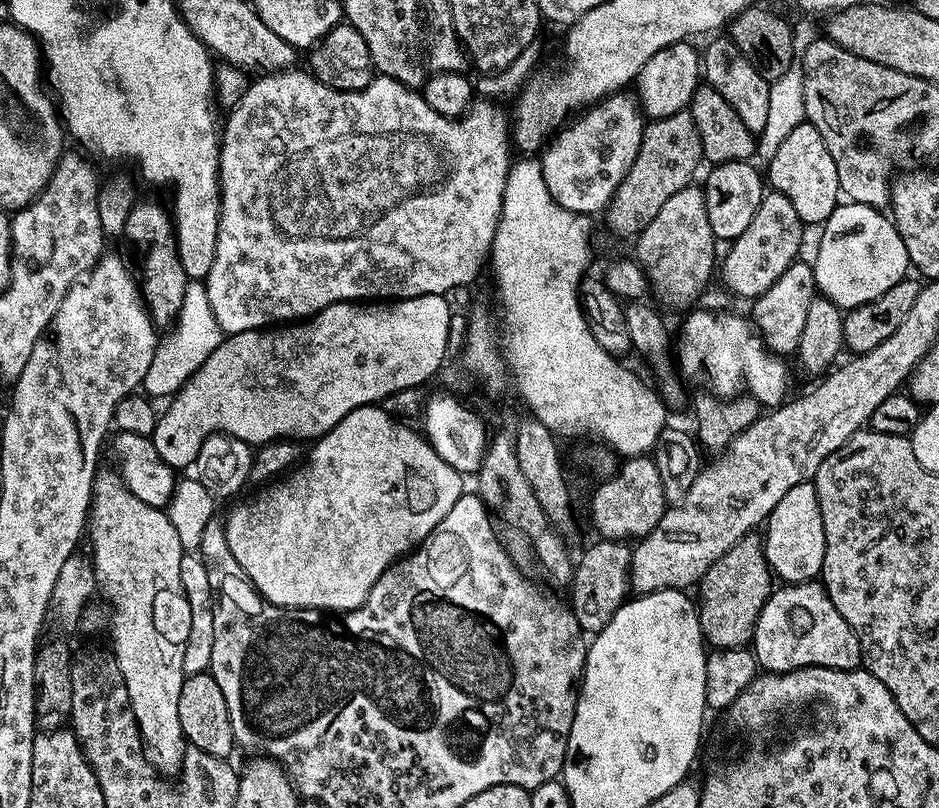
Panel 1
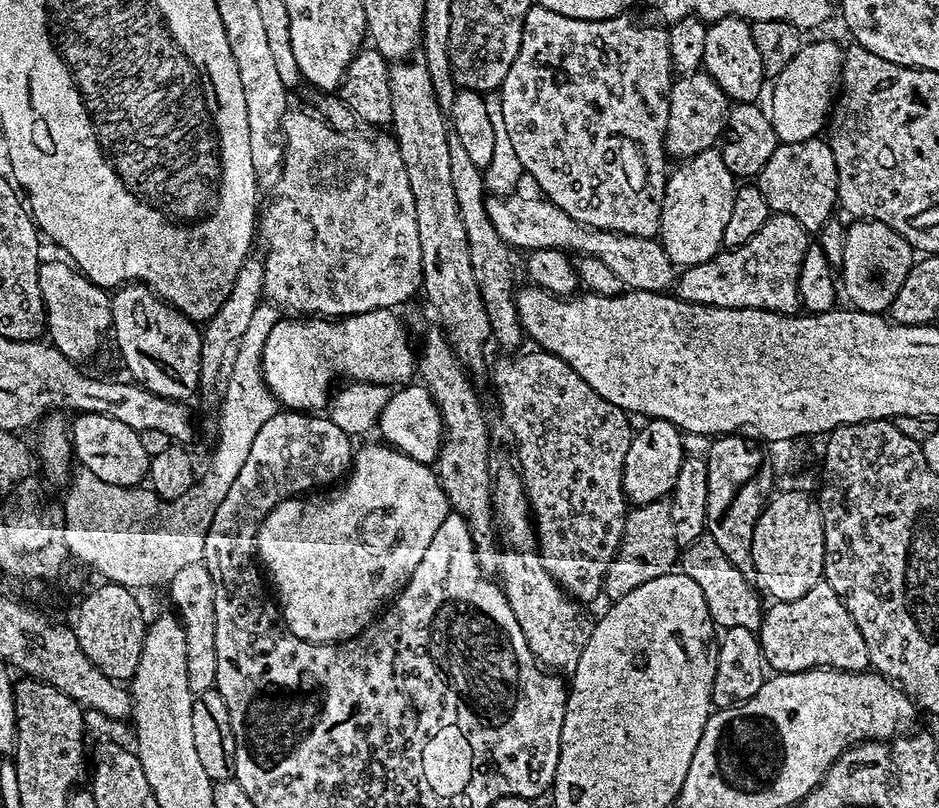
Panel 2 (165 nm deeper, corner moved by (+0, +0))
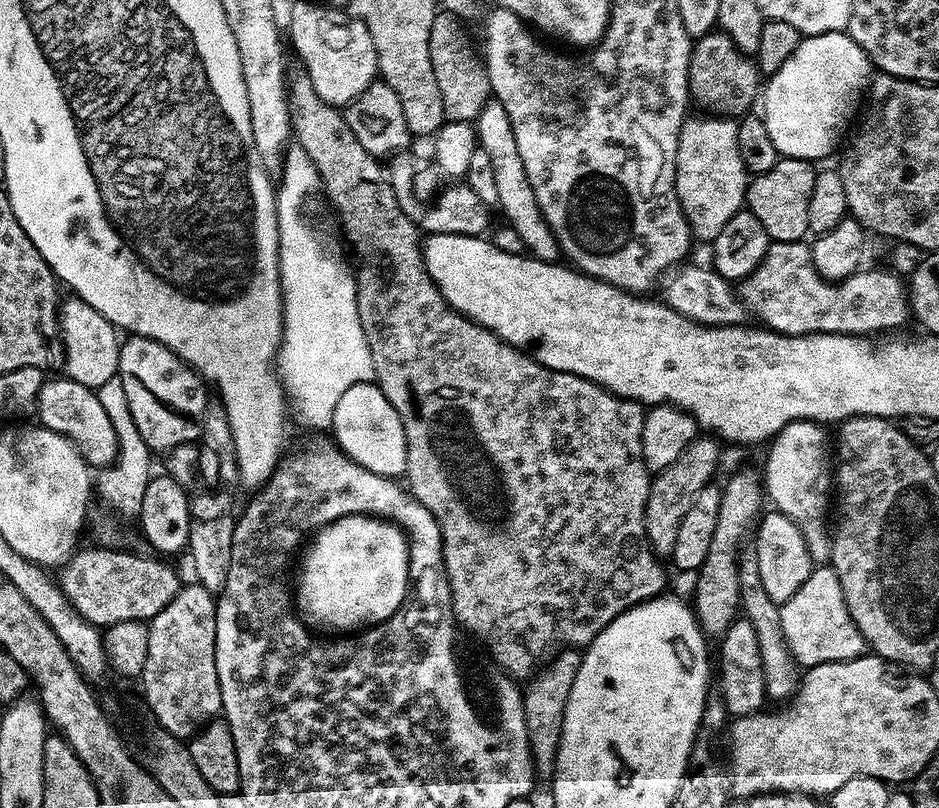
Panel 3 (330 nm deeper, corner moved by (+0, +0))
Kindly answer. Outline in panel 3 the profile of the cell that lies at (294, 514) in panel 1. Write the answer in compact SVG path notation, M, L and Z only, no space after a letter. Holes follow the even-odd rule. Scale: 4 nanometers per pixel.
M347 516L320 529L311 544L312 549L305 554L300 568L300 589L295 589L294 604L313 629L333 628L336 631L333 633L348 634L391 621L391 616L403 607L404 595L410 592L408 540L389 521L375 516Z

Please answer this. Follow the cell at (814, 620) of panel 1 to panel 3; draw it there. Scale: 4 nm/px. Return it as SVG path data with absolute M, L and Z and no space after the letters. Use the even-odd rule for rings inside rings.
M831 566L813 567L810 578L798 586L798 590L786 603L780 605L782 614L782 634L786 634L786 642L794 654L796 663L805 669L819 664L833 664L843 660L853 660L865 655L866 645L858 626L854 626L854 618L850 618L850 610L846 610L846 602L842 598L842 586L838 582L838 574Z

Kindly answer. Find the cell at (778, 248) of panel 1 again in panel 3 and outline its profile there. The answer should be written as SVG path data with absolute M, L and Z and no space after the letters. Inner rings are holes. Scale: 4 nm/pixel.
M781 240L769 243L766 254L762 258L760 265L753 270L750 275L744 280L739 281L738 295L741 300L744 301L744 307L749 313L752 312L757 316L757 321L760 321L763 325L766 325L771 331L781 332L783 336L810 336L810 335L845 335L845 336L867 336L871 337L872 332L888 332L891 328L900 328L907 320L910 320L910 304L906 299L906 284L903 279L897 273L884 268L868 268L863 270L857 270L852 273L851 276L841 280L839 282L833 282L825 280L824 277L818 274L818 270L814 266L812 261L812 249L804 240L795 240L794 242L782 242Z

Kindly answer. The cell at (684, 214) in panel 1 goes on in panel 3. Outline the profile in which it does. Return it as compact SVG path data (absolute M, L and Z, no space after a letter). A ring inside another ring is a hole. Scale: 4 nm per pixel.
M724 114L689 115L678 138L676 193L697 241L711 242L746 204L750 173L738 154L738 123Z

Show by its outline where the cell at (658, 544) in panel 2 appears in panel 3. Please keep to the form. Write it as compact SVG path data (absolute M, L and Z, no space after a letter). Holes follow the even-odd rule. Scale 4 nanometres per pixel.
M697 435L696 439L690 442L690 446L686 446L686 450L682 450L682 454L678 454L678 458L670 462L670 466L655 473L654 479L649 483L644 511L644 539L657 557L671 557L674 541L678 538L678 526L682 526L686 510L690 510L700 491L713 483L715 476L712 475L720 464L719 446L721 447L711 435Z

